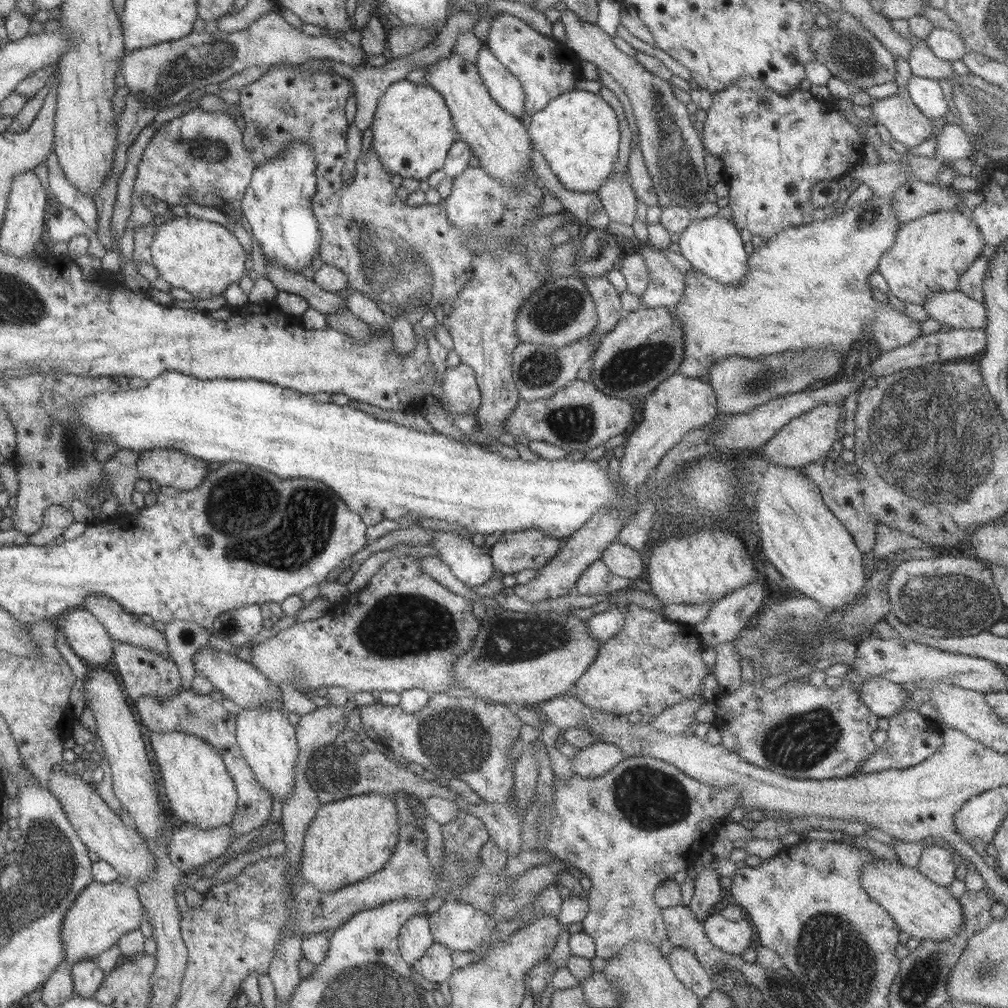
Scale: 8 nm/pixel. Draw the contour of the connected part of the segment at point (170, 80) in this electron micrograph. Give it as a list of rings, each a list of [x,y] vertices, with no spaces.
[[[277,9],[264,14],[239,32],[194,31],[180,40],[128,52],[122,62],[119,62],[119,72],[125,76],[130,91],[126,98],[126,111],[117,118],[119,143],[115,150],[114,168],[94,196],[98,211],[98,226],[95,230],[98,240],[107,250],[115,244],[111,234],[111,218],[117,197],[117,184],[129,159],[128,147],[132,146],[141,130],[149,126],[158,112],[179,103],[197,102],[207,93],[221,97],[229,105],[236,104],[240,89],[233,88],[226,92],[218,84],[249,66],[279,62],[302,64],[308,59],[326,59],[354,67],[361,64],[364,56],[366,53],[362,51],[362,46],[355,48],[338,36],[306,36],[304,32],[288,24]]]

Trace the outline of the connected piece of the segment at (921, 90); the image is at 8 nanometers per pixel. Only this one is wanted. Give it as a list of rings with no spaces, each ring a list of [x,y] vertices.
[[[913,74],[907,84],[907,89],[912,102],[930,121],[944,118],[950,111],[948,101],[938,81]]]

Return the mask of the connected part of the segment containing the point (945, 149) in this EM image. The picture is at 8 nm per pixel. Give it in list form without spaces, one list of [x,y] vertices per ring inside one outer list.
[[[960,121],[946,123],[937,135],[935,158],[942,163],[950,160],[960,160],[960,158],[970,158],[975,151],[973,144],[969,141],[968,135],[961,128]]]

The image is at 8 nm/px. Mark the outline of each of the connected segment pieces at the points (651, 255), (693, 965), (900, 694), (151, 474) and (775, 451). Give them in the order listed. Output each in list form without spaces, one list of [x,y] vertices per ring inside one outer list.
[[[648,242],[642,245],[642,259],[648,269],[650,280],[646,290],[639,296],[641,308],[673,307],[680,302],[685,287],[685,276],[669,262],[665,250],[657,249]]]
[[[674,947],[670,950],[667,959],[676,979],[694,992],[700,1000],[707,998],[712,993],[712,976],[702,968],[700,962],[688,949]]]
[[[875,676],[859,684],[861,701],[873,712],[874,716],[890,718],[900,714],[904,702],[910,697],[902,685]]]
[[[158,448],[144,451],[136,469],[141,479],[154,481],[160,487],[190,491],[206,479],[208,465],[180,450]]]
[[[820,404],[816,408],[793,418],[764,447],[760,448],[759,453],[766,461],[774,463],[776,467],[789,467],[792,469],[800,469],[808,466],[810,462],[826,458],[838,436],[838,424],[841,418],[844,418],[842,408],[842,404]]]

